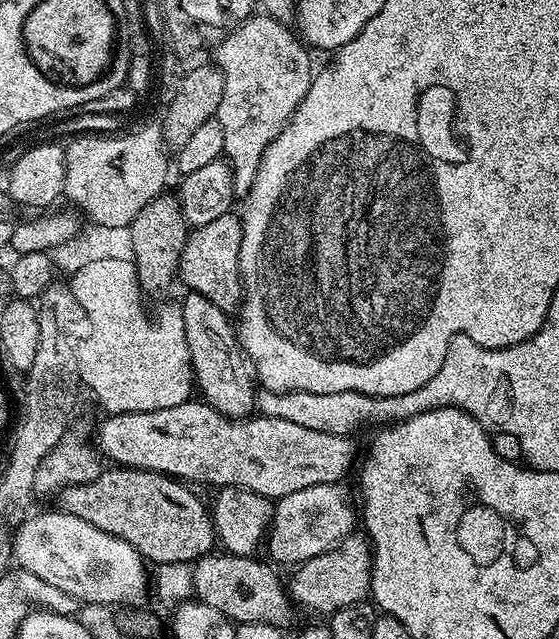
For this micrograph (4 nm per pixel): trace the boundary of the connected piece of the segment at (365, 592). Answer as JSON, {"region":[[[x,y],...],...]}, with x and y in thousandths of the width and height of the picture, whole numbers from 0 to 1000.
{"region":[[[631,829],[594,859],[528,884],[522,903],[513,903],[512,919],[531,953],[592,961],[612,948],[640,945],[660,937],[665,923],[665,854],[649,831]]]}

